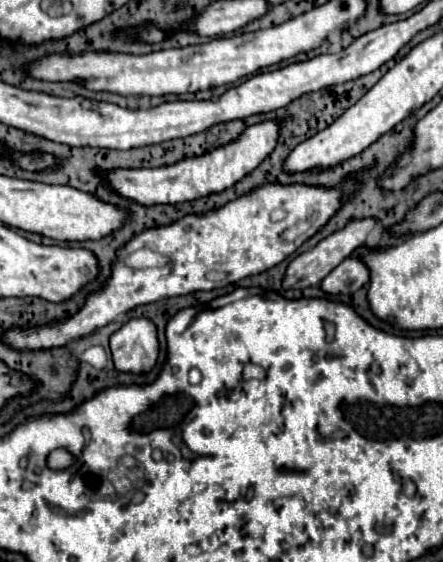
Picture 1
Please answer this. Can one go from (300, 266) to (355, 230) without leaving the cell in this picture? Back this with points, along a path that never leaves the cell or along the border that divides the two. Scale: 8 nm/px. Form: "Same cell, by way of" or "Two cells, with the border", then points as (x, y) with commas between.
Same cell, by way of (328, 244)

